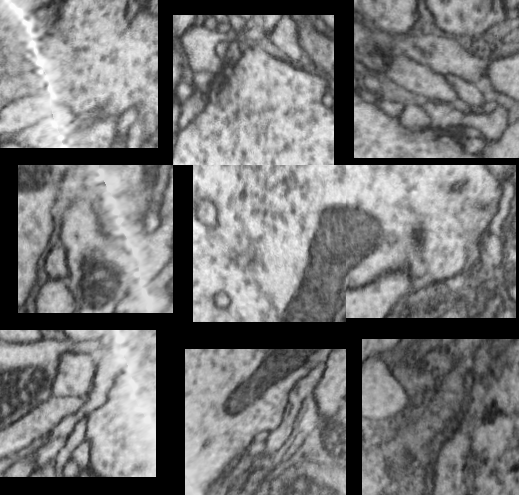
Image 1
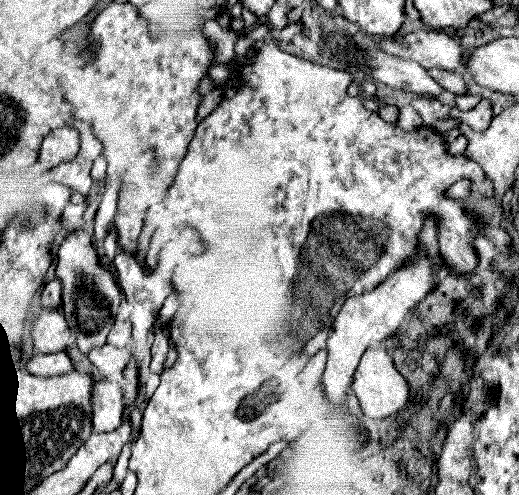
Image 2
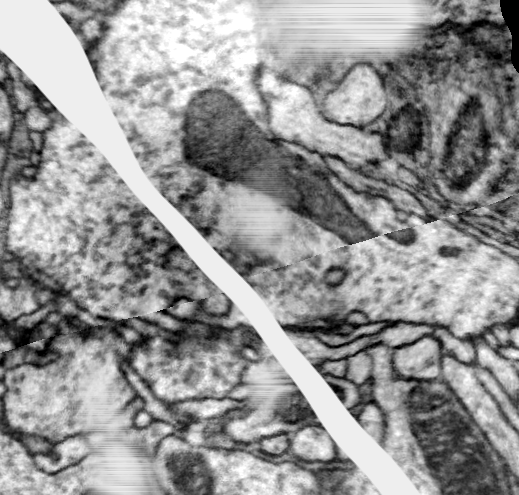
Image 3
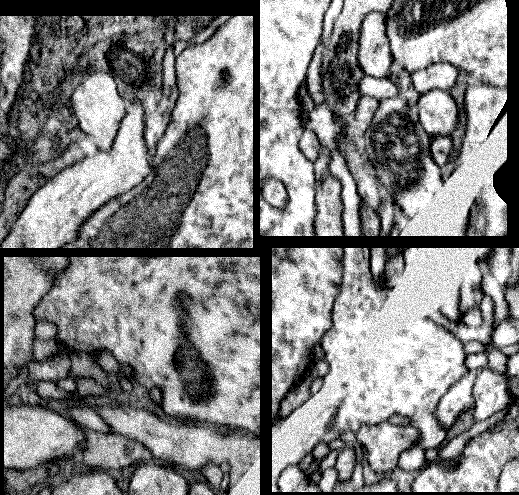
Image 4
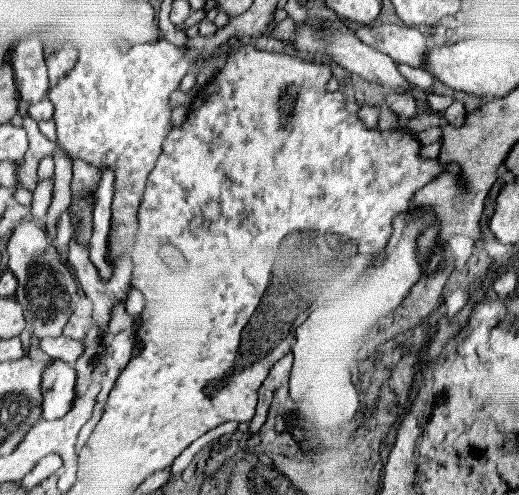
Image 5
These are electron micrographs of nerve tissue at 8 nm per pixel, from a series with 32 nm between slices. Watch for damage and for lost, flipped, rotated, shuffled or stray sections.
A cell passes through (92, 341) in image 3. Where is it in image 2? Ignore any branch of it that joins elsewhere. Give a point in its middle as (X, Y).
(141, 93)

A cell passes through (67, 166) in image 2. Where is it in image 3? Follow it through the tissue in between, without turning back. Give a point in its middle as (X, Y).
(147, 438)

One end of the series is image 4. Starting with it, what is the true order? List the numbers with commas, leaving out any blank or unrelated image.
4, 5, 2, 1, 3

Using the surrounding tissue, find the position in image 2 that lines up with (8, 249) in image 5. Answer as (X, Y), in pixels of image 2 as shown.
(56, 254)

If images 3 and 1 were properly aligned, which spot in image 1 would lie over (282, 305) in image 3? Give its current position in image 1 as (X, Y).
(198, 251)

